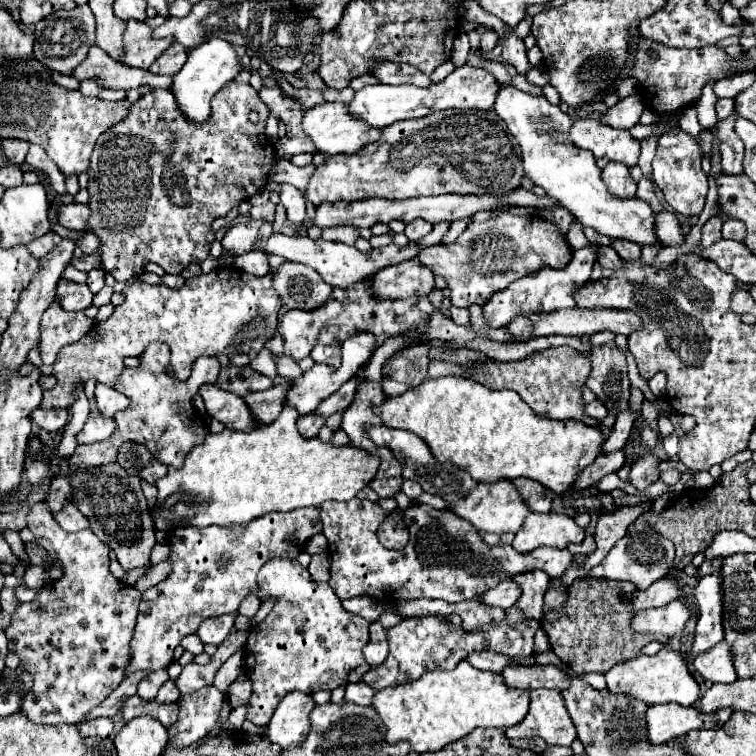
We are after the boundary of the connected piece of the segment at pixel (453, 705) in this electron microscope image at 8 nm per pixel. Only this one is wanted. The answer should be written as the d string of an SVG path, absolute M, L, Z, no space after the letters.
M461 661L453 671L427 671L417 681L377 691L373 707L387 727L387 743L407 741L411 751L427 753L443 749L475 727L507 729L523 721L529 711L529 691L509 689L499 673L481 671Z

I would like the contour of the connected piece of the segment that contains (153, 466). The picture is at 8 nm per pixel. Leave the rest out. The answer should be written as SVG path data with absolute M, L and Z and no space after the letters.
M123 443L117 451L117 463L129 473L129 475L137 475L149 483L155 483L157 479L167 475L167 465L163 465L161 461L157 461L145 445L139 443Z

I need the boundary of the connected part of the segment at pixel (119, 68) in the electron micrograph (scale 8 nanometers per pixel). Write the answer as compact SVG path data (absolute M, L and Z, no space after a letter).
M99 45L89 49L87 59L73 71L73 77L79 81L83 79L101 79L105 89L137 89L141 85L150 85L151 88L170 88L173 76L154 75L150 71L125 67L111 59Z

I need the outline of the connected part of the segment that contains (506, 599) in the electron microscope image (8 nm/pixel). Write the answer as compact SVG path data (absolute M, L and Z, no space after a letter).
M503 581L503 585L497 585L495 589L491 589L491 593L483 593L481 603L509 609L515 605L517 599L519 599L519 587L515 585L515 581Z

